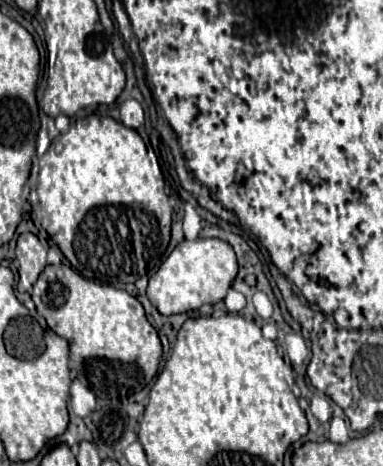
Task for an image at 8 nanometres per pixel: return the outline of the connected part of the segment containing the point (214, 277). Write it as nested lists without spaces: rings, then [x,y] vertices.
[[[195,239],[179,243],[165,259],[159,271],[149,279],[147,297],[161,315],[179,315],[195,311],[205,303],[223,301],[233,279],[237,277],[237,259],[229,243],[221,239]]]

